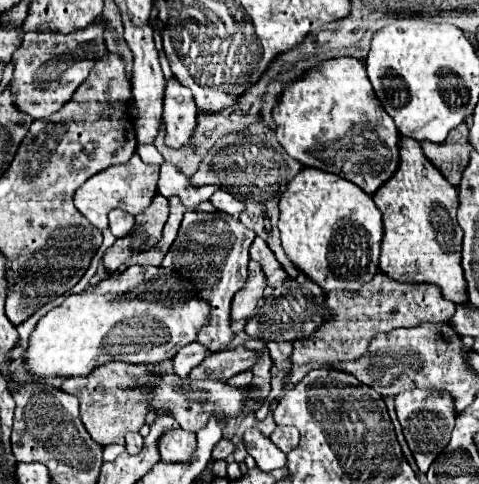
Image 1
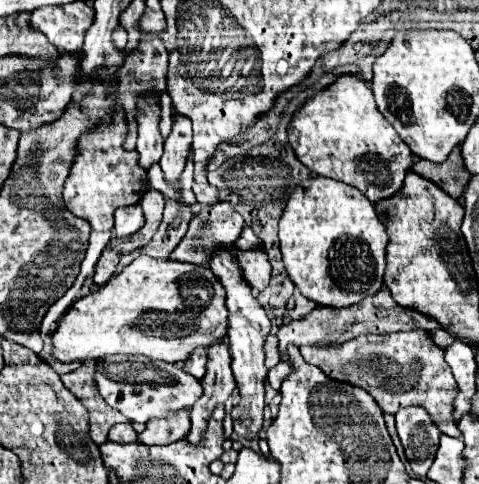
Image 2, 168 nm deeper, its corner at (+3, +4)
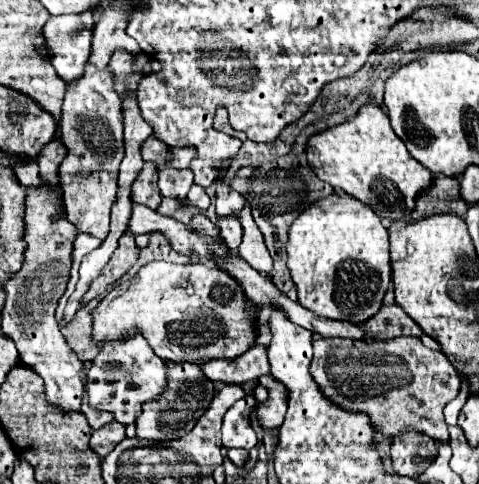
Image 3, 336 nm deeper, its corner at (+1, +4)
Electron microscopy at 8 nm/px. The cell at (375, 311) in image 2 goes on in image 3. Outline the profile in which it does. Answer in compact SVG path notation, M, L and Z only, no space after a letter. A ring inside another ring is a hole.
M384 306L374 318L360 326L374 340L392 340L398 336L422 336L422 328L398 306Z

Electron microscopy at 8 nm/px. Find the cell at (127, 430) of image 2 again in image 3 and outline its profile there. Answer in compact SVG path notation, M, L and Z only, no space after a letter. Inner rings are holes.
M110 422L108 426L92 432L90 438L90 448L94 448L94 452L104 458L120 440L124 438L124 426L118 422Z

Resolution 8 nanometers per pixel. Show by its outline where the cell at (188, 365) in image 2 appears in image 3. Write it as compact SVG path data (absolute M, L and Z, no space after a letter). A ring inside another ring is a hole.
M254 344L246 354L236 360L208 360L202 364L202 372L212 382L244 384L256 380L264 374L270 374L268 348L262 344Z

